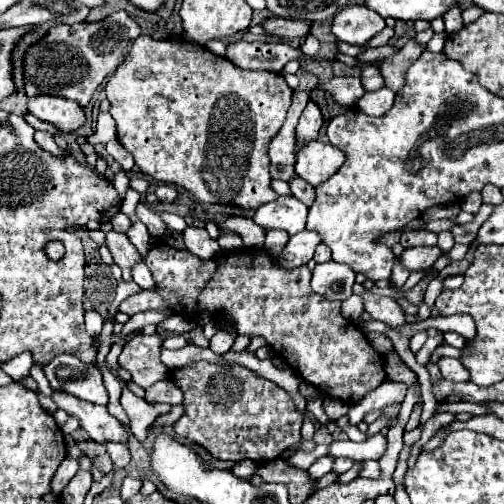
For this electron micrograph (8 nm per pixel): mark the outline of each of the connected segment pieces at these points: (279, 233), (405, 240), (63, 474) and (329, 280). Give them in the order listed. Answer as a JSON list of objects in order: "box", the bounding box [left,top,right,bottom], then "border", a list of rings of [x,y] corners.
[{"box":[265,230,289,254],"border":[[[269,230],[265,236],[265,250],[279,254],[283,250],[283,246],[289,242],[289,234],[283,230]]]},{"box":[399,232,437,248],"border":[[[403,232],[399,244],[401,244],[403,248],[435,246],[435,244],[437,244],[437,234],[435,234],[435,232]]]},{"box":[51,456,79,496],"border":[[[69,456],[61,462],[61,466],[59,466],[59,470],[55,472],[55,476],[53,476],[53,480],[51,480],[51,492],[55,494],[55,496],[59,496],[61,492],[63,492],[63,488],[69,484],[69,480],[75,476],[75,472],[79,470],[79,462],[77,460],[71,460]]]},{"box":[311,262,355,300],"border":[[[339,262],[317,264],[311,278],[311,288],[327,300],[345,300],[349,298],[351,286],[355,282],[355,272]]]}]

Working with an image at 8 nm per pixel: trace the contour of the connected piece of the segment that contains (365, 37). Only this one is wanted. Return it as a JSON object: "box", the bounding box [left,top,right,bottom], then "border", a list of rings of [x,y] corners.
{"box":[333,6,385,46],"border":[[[347,6],[333,18],[333,34],[339,42],[365,46],[385,28],[385,20],[367,6]]]}

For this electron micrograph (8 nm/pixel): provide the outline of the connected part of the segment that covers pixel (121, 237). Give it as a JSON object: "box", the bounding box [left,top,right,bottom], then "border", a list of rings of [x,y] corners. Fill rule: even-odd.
{"box":[107,230,143,268],"border":[[[111,230],[107,234],[107,248],[113,254],[113,260],[119,268],[133,268],[135,264],[139,264],[143,260],[143,256],[137,252],[137,248],[129,242],[129,238],[125,234],[119,234],[115,230]]]}

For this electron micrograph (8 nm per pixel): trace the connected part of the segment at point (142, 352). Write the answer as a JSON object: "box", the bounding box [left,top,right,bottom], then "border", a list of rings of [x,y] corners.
{"box":[119,334,167,388],"border":[[[139,334],[129,340],[119,356],[119,364],[131,372],[133,382],[141,388],[167,378],[167,366],[159,360],[163,338],[159,334]]]}

